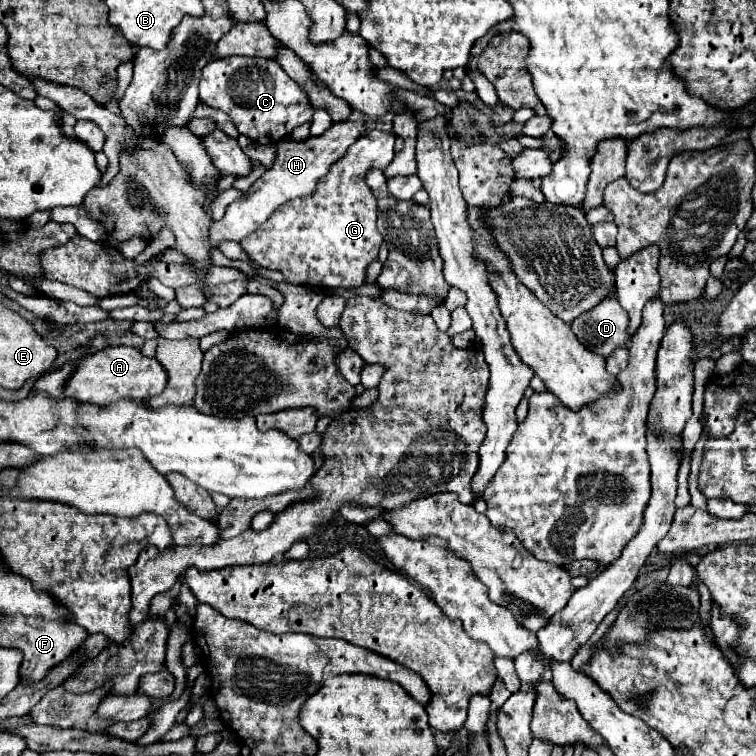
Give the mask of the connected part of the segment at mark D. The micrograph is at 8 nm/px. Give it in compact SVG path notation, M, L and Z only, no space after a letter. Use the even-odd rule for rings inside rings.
M617 299L603 301L601 305L591 309L589 313L579 315L571 323L571 329L577 335L577 339L587 349L603 357L617 351L619 347L629 347L631 335L627 327L629 317Z

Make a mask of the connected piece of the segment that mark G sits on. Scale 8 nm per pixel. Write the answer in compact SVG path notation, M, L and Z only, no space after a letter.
M365 131L341 157L329 173L317 183L317 191L309 197L297 197L281 205L271 219L261 225L255 233L241 241L241 247L255 259L261 267L277 269L289 283L295 285L313 285L321 289L331 287L361 287L367 277L369 263L377 261L379 245L383 243L381 233L377 231L377 199L373 197L371 189L365 185L365 175L369 169L385 169L389 161L393 161L393 143L395 135L387 131Z

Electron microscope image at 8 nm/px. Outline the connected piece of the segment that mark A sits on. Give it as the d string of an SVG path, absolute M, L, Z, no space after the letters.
M107 347L97 351L91 357L85 357L79 365L73 377L69 379L65 387L65 395L77 397L79 401L85 403L95 403L95 405L111 405L113 401L119 399L151 399L159 393L163 393L167 385L167 373L163 365L155 357L145 357L141 355L139 349L135 347Z

